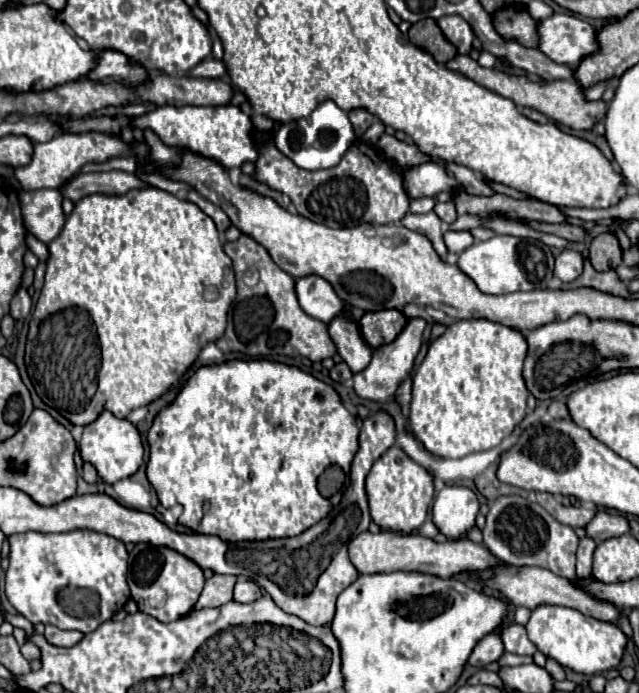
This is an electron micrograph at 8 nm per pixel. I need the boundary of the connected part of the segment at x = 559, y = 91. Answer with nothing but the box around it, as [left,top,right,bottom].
[446,54,606,130]

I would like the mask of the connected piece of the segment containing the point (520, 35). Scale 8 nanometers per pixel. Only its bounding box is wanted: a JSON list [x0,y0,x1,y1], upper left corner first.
[492,6,538,48]

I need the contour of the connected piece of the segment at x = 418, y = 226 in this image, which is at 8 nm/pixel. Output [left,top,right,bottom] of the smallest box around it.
[402,212,446,258]

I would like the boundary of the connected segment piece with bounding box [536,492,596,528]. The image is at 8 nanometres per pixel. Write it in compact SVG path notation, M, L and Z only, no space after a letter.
M536 492L536 502L546 508L558 522L572 526L572 528L586 528L586 524L594 518L594 508L576 508L576 506L564 506L560 504L552 494L548 492Z

